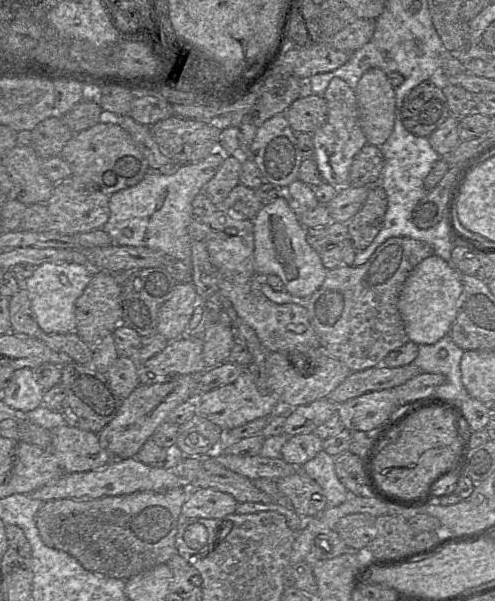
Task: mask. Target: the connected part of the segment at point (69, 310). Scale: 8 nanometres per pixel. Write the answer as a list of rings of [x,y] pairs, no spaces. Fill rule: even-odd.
[[[43,263],[38,267],[36,267],[34,273],[24,281],[23,287],[28,293],[29,300],[32,306],[32,311],[35,315],[35,320],[42,331],[46,333],[57,333],[57,334],[75,332],[76,329],[75,303],[83,293],[84,289],[87,287],[88,283],[90,282],[92,278],[92,270],[99,270],[99,269],[91,269],[90,266],[84,266],[76,263]]]

